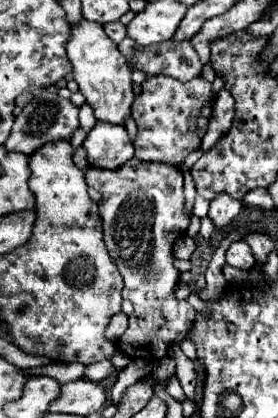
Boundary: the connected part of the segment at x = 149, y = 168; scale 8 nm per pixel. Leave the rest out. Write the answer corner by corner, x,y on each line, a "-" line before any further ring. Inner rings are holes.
133,157
117,169
87,167
85,181
89,187
101,193
99,213
103,217
105,243
109,255
115,259
115,265
119,267
125,281
123,299
129,299
135,307
135,311
129,315
127,331
119,337
119,347
129,357
145,357
157,361
167,355
167,349
173,341
177,341
181,335
187,333
187,327
191,327
191,319
195,319
196,315
195,309
186,300
175,301
171,297
173,287
179,281
179,271
173,267
173,243
189,227
189,217
183,207
185,205
183,175
179,167
171,167
169,163
143,163

